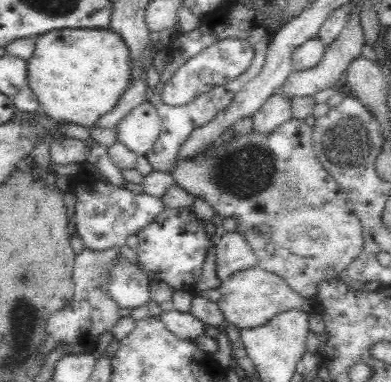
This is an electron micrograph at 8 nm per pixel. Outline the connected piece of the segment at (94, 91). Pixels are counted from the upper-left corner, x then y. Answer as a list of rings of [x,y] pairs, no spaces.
[[[61,27],[36,34],[32,55],[26,63],[27,85],[44,108],[44,115],[60,123],[77,123],[84,127],[91,127],[100,115],[118,103],[131,79],[129,49],[122,37],[108,28]]]

